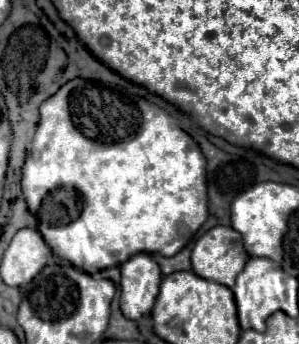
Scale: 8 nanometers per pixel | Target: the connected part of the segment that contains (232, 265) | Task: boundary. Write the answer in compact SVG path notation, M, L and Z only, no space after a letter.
M217 225L217 227L209 229L203 237L199 237L195 247L193 247L193 255L191 255L193 271L199 277L221 283L221 285L227 285L227 287L235 285L235 279L243 271L247 259L249 259L249 255L243 249L241 235L233 227L223 227L223 225Z

